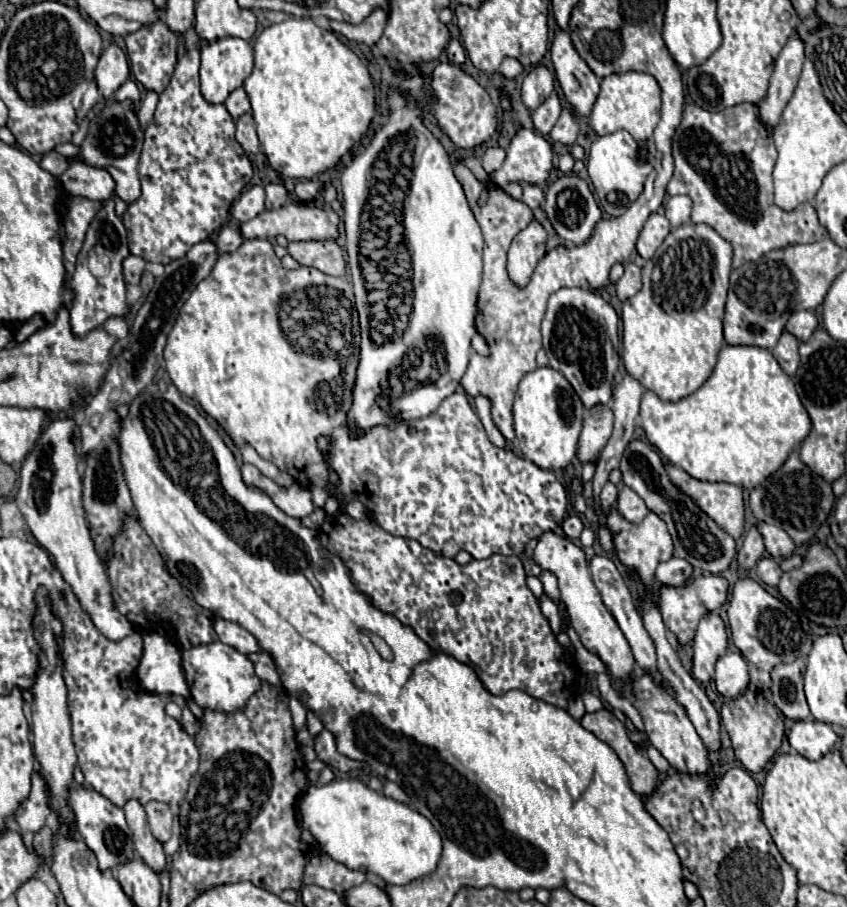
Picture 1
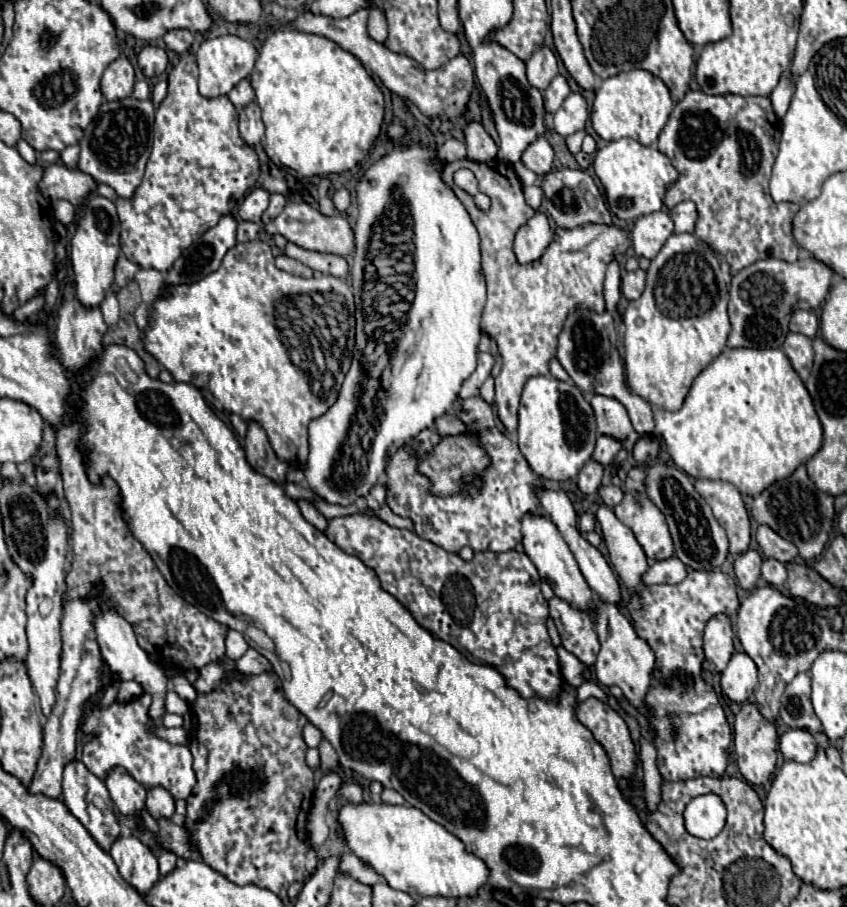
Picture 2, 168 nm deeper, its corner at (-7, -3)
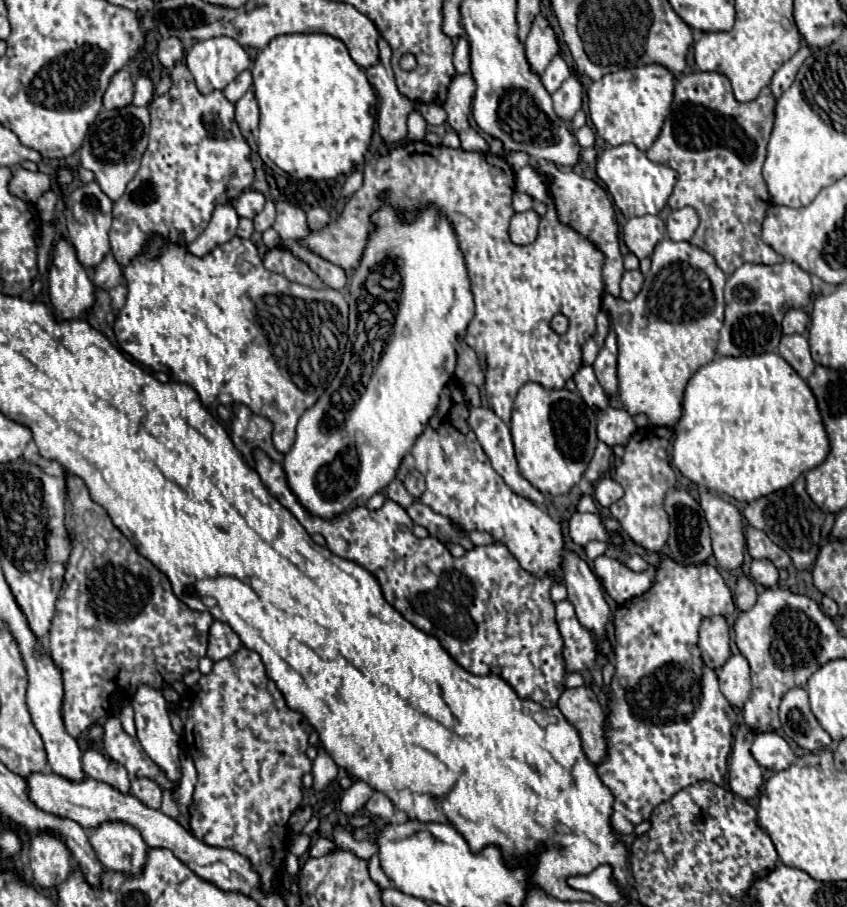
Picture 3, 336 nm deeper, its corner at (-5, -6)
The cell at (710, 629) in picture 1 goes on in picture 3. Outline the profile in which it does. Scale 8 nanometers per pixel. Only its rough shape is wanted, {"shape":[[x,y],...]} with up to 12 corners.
{"shape":[[724,616],[702,620],[698,646],[708,668],[730,658]]}

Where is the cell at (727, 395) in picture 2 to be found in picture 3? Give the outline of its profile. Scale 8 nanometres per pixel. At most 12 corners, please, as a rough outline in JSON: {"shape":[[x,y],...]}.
{"shape":[[776,352],[688,382],[672,464],[752,502],[828,454]]}

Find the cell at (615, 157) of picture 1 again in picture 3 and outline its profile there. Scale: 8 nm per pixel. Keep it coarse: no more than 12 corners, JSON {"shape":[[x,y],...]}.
{"shape":[[634,144],[606,148],[596,174],[626,218],[658,214],[678,178]]}

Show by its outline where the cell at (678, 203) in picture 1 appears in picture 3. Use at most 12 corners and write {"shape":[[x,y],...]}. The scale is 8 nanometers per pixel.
{"shape":[[690,206],[672,210],[666,220],[668,238],[690,240],[698,214]]}

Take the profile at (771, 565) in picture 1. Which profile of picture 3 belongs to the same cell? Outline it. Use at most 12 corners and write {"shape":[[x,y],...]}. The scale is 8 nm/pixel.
{"shape":[[754,560],[750,576],[766,588],[776,588],[778,568],[770,560]]}

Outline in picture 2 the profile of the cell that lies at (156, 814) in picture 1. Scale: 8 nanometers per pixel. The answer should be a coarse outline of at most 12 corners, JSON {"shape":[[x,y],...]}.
{"shape":[[162,787],[148,789],[146,809],[152,817],[172,817],[174,799]]}

